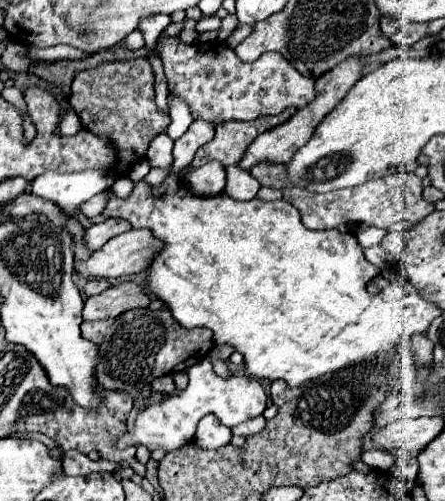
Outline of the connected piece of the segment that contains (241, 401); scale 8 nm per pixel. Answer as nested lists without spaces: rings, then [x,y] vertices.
[[[201,361],[189,369],[187,389],[183,393],[175,391],[161,403],[151,405],[145,411],[141,411],[135,421],[135,429],[131,433],[127,431],[125,435],[119,437],[117,449],[125,449],[129,445],[145,445],[149,451],[155,451],[159,447],[173,451],[173,449],[193,441],[197,421],[207,413],[213,413],[223,425],[235,427],[251,417],[261,415],[265,411],[265,407],[267,407],[267,393],[257,379],[245,377],[245,375],[241,375],[241,377],[233,375],[231,379],[221,379],[215,375],[213,365],[209,361]]]

